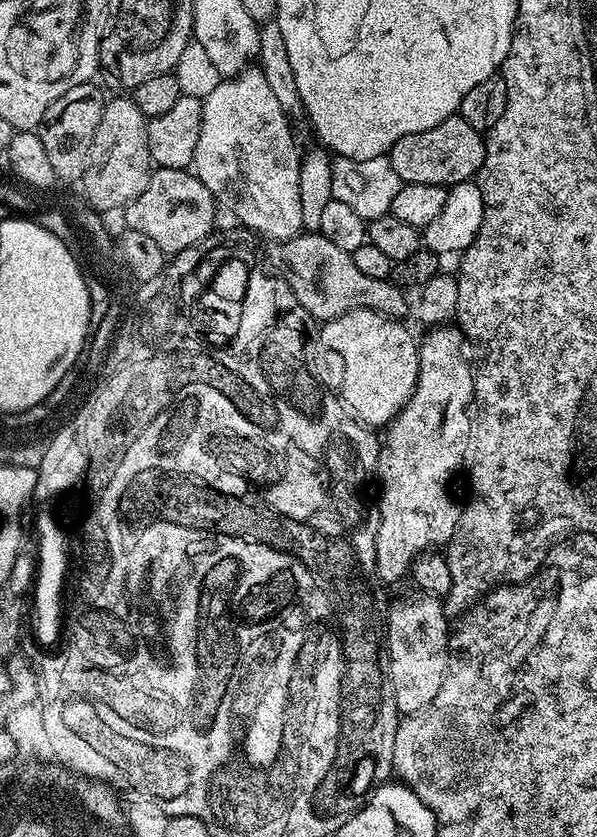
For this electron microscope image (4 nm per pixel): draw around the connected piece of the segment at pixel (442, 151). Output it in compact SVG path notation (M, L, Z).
M457 114L438 122L438 126L430 126L430 130L418 130L418 134L398 138L386 155L401 184L448 188L473 179L484 167L484 141L481 129L470 126L470 122Z

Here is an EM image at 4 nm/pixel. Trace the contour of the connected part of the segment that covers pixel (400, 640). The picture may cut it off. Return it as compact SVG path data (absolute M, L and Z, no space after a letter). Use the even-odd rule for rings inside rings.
M415 595L406 597L388 612L386 683L400 714L423 712L428 708L438 690L442 690L444 675L448 672L450 617L437 597Z

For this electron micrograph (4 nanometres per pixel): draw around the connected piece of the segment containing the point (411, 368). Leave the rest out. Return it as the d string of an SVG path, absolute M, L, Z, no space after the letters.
M359 308L319 325L319 343L337 351L345 363L345 376L338 387L339 395L351 415L365 426L391 424L416 388L420 361L418 340L400 324L403 323L399 319Z

